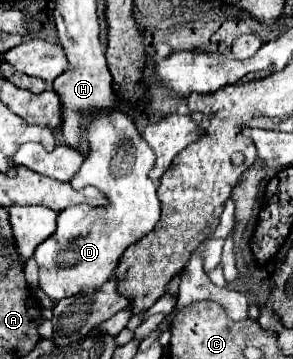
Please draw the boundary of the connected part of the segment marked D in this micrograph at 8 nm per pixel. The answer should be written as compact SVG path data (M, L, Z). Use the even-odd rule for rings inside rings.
M107 111L93 115L87 123L87 143L89 155L73 177L71 187L93 185L107 195L109 205L87 207L87 217L83 217L83 213L77 213L75 217L63 217L63 213L59 213L55 235L35 249L33 257L39 267L39 287L55 303L85 293L87 289L95 291L107 283L113 277L123 251L131 243L143 239L147 231L153 231L161 213L157 187L149 179L155 153L127 113Z

